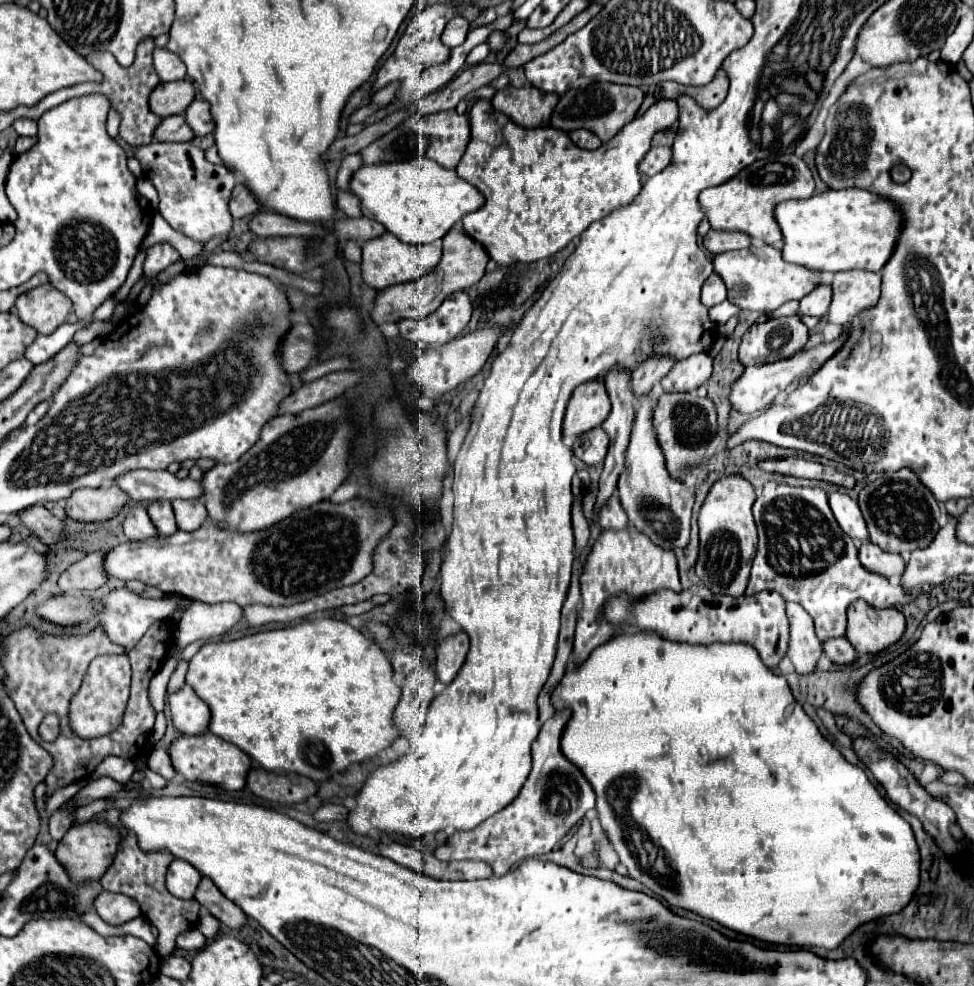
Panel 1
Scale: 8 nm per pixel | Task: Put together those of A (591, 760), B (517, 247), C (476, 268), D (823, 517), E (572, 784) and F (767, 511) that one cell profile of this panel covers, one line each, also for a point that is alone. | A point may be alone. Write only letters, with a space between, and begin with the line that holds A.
A
B
C
D F
E

